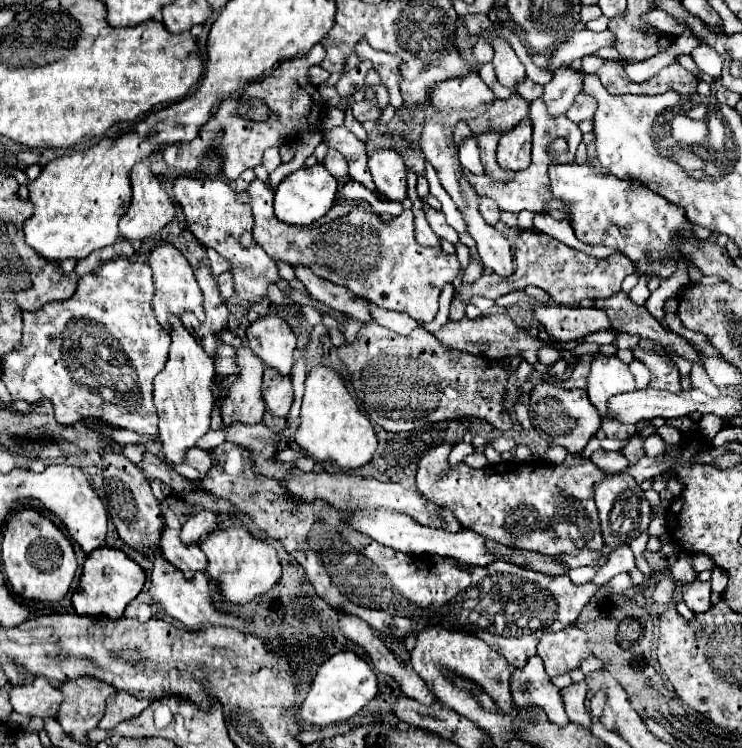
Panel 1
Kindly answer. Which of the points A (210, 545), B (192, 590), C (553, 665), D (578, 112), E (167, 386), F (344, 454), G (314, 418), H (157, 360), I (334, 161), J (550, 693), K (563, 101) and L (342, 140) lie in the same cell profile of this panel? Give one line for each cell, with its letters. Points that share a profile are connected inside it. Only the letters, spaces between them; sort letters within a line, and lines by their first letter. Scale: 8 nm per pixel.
A
B
C
D
E
F G
H
I
J
K
L

